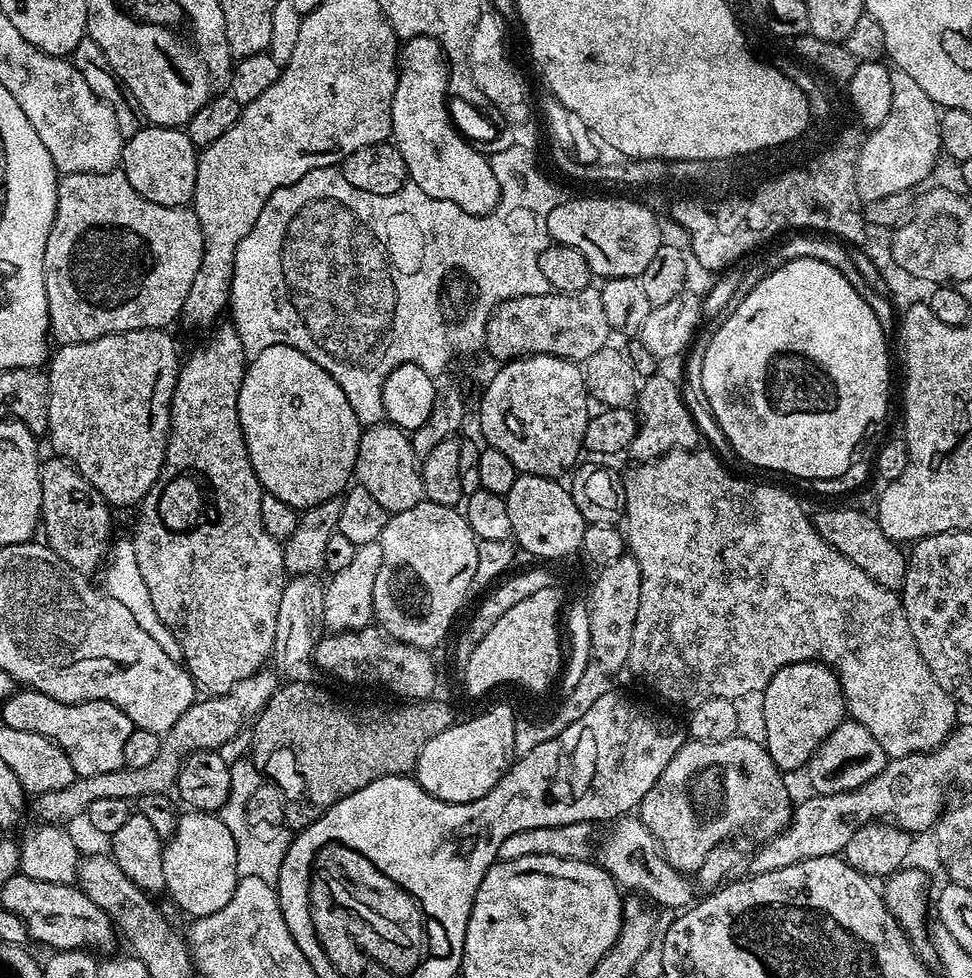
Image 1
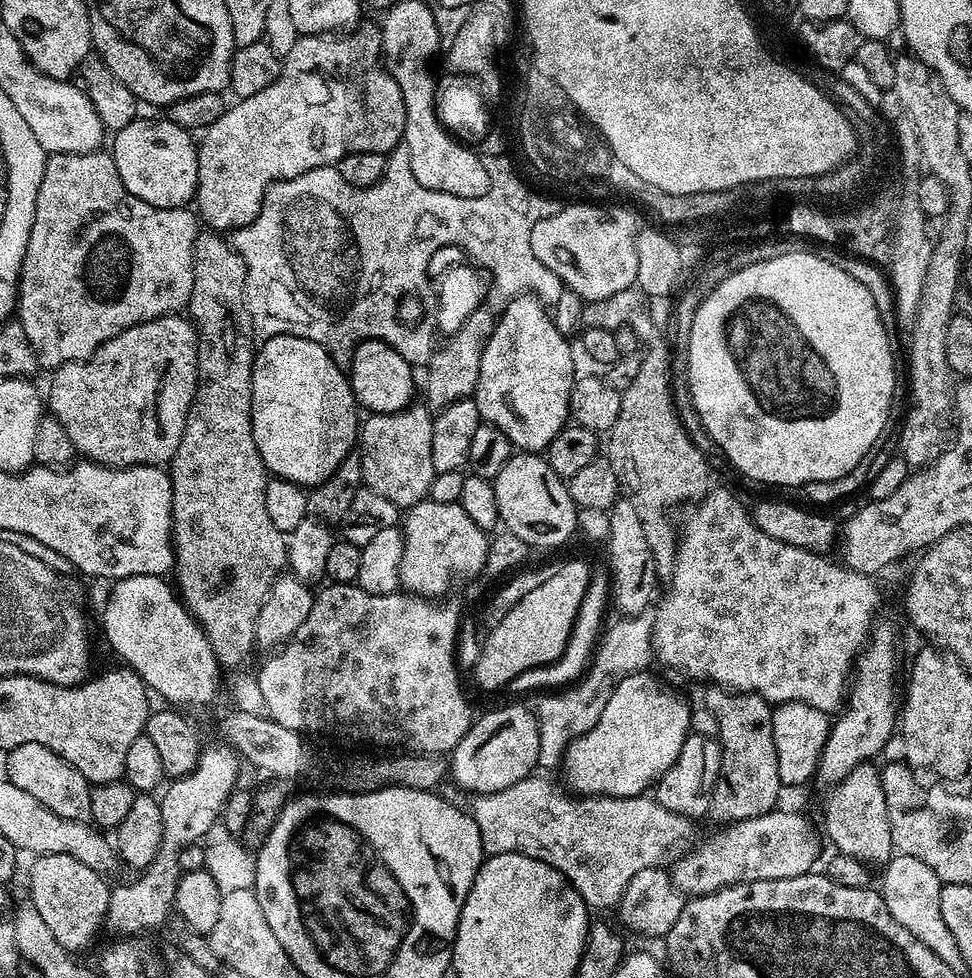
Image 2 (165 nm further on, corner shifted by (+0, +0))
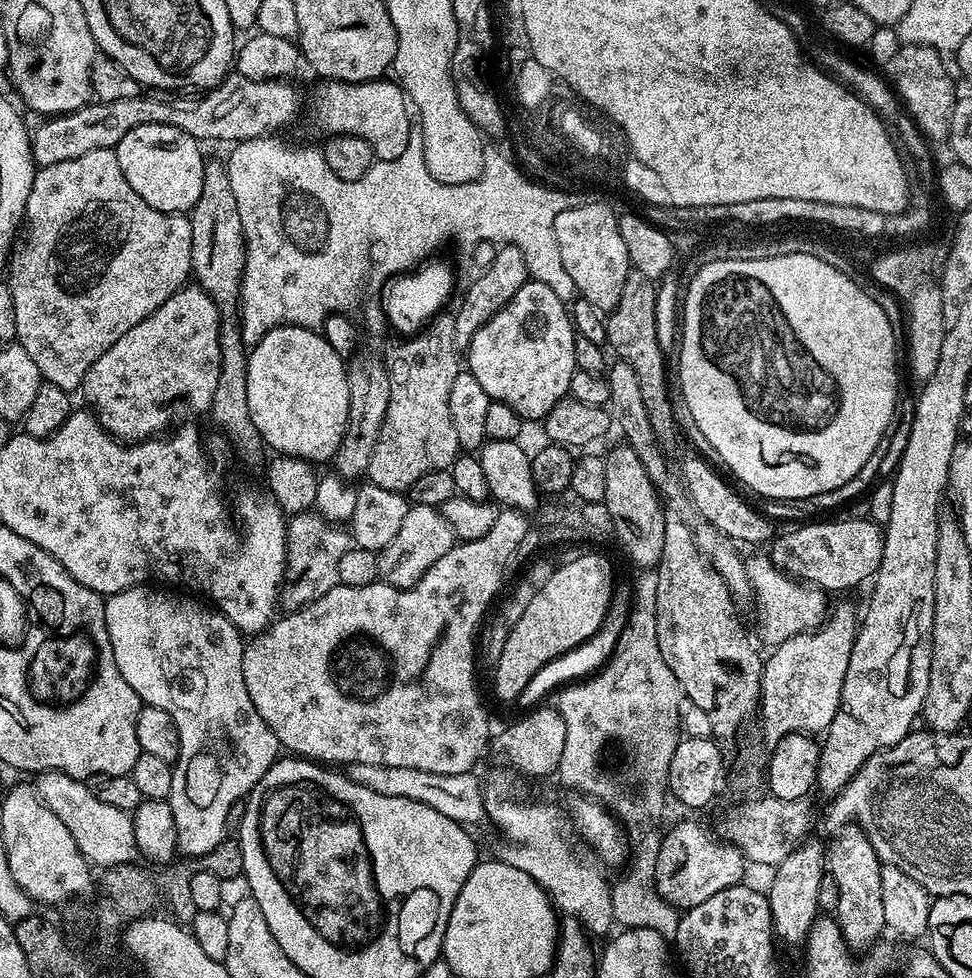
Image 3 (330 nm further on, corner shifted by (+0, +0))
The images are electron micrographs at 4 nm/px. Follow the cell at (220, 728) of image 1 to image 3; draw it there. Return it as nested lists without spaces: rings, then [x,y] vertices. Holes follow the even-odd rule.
[[[299,512],[291,517],[288,520],[288,557],[279,607],[284,610],[304,608],[336,587],[340,583],[338,561],[350,547],[353,547],[351,535],[341,525],[325,520],[319,512]]]

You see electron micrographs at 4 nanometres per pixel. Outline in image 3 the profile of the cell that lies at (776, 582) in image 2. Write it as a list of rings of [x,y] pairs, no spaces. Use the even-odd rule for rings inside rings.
[[[768,554],[749,555],[746,563],[752,596],[756,600],[756,624],[760,627],[761,638],[768,646],[786,642],[786,638],[794,638],[794,634],[807,632],[825,623],[830,603],[828,604],[829,597],[823,588],[789,576],[787,572],[777,568]]]

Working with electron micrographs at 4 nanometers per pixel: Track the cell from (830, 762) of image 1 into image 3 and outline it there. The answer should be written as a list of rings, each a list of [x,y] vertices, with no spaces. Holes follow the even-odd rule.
[[[855,826],[845,827],[826,848],[826,872],[838,882],[838,906],[834,919],[840,925],[840,933],[850,946],[868,944],[872,946],[881,939],[880,931],[885,931],[884,911],[882,910],[881,862],[874,846],[866,834]]]

